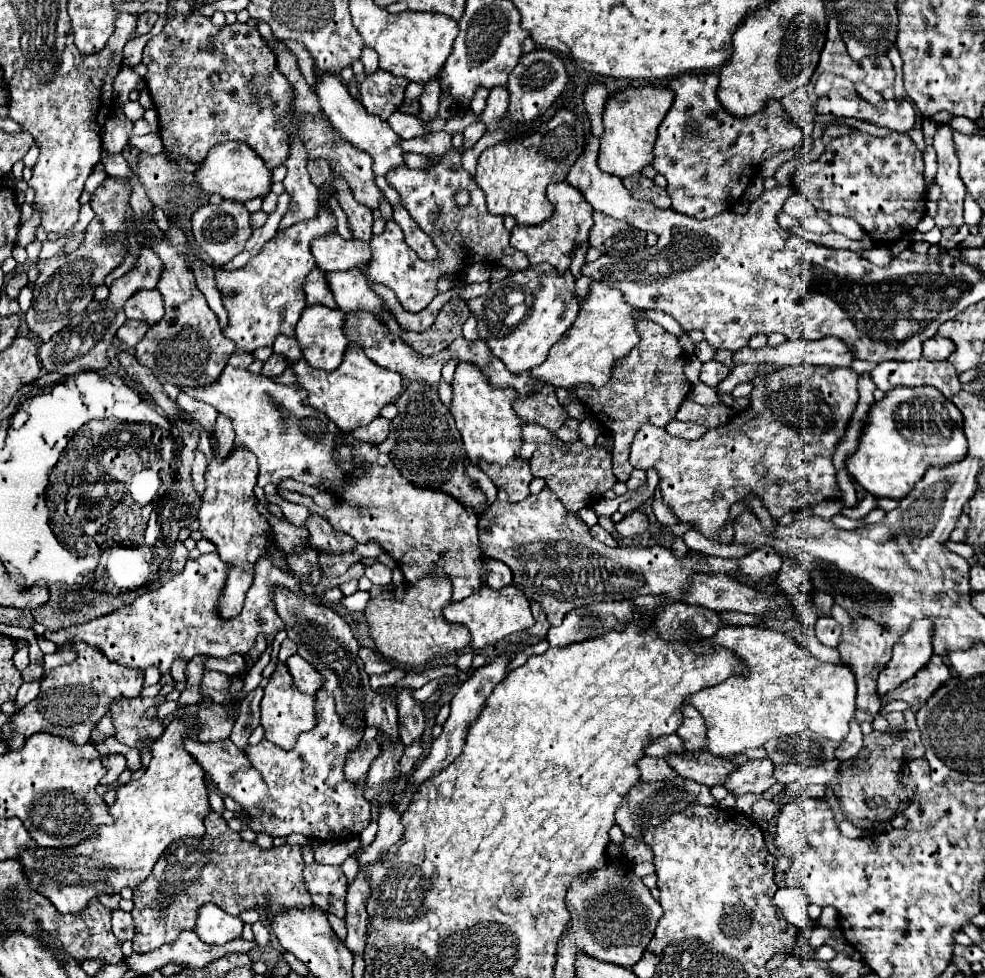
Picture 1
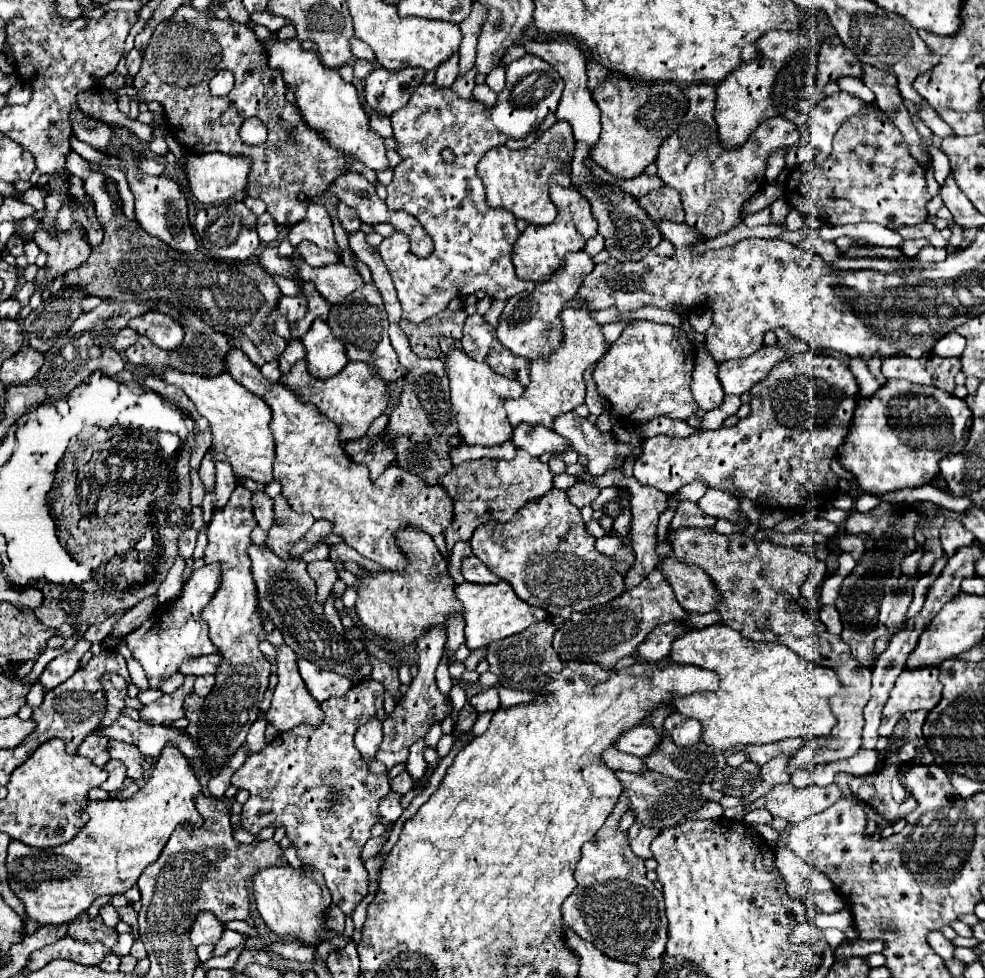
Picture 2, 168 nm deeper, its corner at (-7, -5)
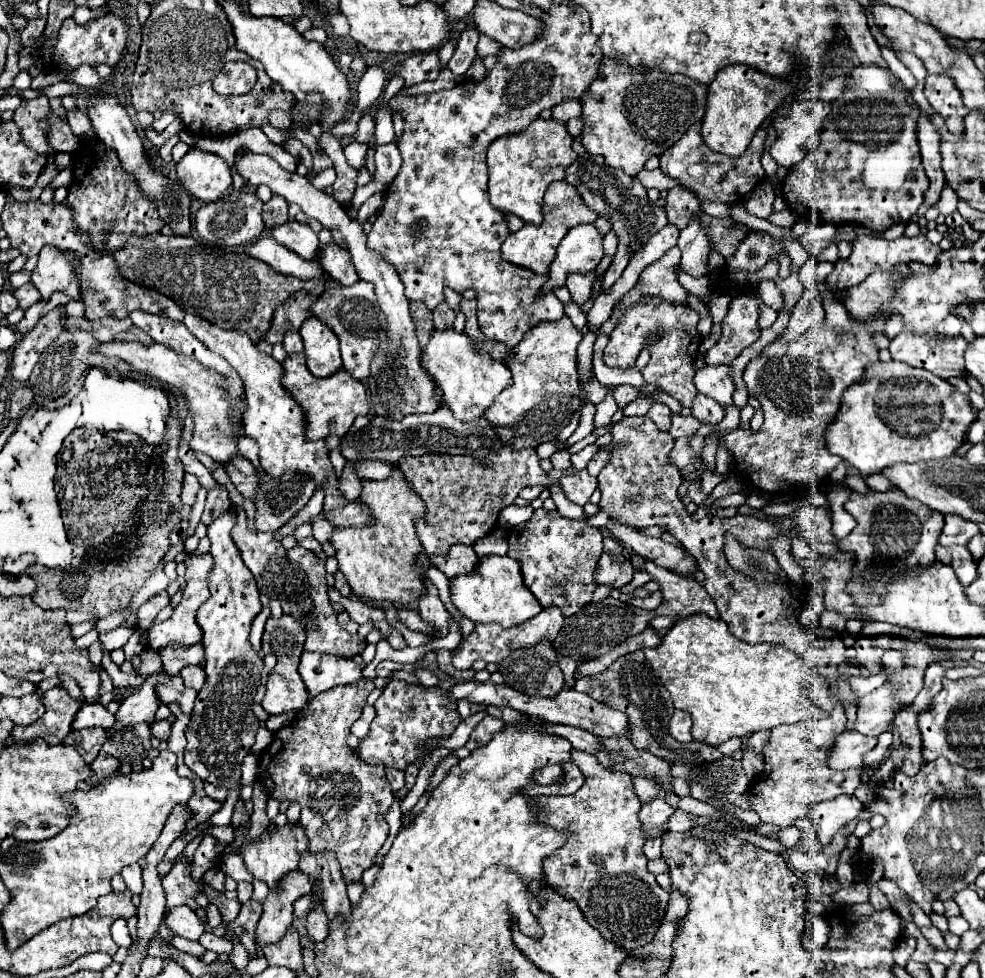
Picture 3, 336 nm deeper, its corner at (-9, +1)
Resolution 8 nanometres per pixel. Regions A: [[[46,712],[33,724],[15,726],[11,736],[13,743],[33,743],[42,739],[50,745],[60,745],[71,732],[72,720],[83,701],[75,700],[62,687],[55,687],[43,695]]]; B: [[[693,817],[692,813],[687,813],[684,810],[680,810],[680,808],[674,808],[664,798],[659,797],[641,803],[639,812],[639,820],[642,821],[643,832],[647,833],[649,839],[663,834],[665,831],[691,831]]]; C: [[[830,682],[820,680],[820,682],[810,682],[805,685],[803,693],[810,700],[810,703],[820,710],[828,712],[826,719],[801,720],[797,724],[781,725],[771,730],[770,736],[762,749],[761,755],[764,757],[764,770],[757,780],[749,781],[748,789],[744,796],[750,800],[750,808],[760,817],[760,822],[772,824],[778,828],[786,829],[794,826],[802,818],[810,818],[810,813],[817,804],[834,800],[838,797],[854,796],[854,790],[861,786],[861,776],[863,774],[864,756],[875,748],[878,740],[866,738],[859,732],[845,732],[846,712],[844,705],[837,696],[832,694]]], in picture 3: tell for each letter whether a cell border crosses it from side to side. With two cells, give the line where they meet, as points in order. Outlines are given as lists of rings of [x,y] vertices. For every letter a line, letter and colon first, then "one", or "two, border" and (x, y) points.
A: one
B: two, border (676, 808), (662, 826), (664, 831)
C: two, border (844, 732), (835, 739), (828, 756), (828, 764), (840, 770), (862, 767)

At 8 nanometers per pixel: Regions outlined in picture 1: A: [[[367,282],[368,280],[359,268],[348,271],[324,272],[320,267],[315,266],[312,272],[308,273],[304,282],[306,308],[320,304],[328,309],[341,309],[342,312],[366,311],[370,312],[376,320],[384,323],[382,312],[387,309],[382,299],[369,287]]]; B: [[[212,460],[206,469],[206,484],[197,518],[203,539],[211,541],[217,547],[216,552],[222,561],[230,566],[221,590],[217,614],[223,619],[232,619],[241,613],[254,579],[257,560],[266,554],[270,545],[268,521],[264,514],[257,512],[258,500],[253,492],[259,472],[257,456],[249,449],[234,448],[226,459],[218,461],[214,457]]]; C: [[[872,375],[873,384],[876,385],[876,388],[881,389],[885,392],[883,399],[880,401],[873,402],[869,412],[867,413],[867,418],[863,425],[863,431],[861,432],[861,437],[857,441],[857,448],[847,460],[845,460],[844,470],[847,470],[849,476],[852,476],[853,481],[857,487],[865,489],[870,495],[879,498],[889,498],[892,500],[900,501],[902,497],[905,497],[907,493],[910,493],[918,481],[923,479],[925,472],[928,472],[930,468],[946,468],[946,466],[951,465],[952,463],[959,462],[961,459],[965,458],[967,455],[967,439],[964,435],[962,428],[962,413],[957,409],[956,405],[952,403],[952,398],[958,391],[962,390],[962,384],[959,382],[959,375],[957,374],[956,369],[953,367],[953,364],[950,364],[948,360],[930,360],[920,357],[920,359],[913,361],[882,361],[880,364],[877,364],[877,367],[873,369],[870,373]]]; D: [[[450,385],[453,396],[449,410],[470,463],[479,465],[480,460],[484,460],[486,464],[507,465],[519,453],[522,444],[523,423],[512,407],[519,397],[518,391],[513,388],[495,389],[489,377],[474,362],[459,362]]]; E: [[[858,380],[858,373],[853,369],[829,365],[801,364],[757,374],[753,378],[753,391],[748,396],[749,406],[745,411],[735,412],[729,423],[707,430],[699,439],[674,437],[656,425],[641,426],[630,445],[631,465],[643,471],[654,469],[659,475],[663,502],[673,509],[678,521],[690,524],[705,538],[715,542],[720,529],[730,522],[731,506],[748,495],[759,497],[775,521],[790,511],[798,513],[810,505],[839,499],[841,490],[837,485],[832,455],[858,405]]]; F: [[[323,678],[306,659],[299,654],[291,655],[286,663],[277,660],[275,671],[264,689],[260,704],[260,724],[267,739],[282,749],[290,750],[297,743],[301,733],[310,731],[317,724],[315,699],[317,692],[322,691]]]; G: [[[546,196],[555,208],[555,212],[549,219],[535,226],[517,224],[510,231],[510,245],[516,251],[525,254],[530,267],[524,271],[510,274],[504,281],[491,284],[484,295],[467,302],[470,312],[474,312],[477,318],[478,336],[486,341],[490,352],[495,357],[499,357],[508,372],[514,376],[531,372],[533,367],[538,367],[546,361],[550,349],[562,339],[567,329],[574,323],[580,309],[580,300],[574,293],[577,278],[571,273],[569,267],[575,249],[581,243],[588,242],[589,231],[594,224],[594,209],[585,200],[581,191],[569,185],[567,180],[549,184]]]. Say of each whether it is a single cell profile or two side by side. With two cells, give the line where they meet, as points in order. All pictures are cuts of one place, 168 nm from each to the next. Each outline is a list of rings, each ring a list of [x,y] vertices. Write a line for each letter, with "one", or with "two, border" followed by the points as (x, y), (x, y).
A: two, border (324, 272), (324, 279), (338, 307)
B: one
C: two, border (885, 392), (900, 386), (929, 385), (935, 386), (951, 400)
D: one
E: one
F: two, border (286, 663), (294, 685), (301, 692), (313, 696)
G: two, border (530, 266), (547, 263), (560, 273), (568, 270)

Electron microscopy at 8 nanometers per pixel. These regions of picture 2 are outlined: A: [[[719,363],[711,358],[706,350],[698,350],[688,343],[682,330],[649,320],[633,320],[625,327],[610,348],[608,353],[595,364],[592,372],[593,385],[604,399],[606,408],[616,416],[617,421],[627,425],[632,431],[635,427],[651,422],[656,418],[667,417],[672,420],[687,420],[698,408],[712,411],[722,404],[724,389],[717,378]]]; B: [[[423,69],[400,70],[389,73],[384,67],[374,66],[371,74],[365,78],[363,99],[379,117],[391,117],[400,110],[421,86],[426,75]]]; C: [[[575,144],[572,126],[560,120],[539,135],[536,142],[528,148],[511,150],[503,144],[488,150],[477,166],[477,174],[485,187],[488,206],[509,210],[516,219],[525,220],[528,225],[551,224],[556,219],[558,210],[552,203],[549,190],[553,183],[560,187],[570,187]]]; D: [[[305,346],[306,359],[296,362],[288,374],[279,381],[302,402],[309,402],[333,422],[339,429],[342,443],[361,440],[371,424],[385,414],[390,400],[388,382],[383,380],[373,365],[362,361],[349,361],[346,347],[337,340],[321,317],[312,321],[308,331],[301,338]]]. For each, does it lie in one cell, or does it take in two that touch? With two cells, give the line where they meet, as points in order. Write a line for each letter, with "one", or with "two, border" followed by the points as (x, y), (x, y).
A: two, border (698, 350), (691, 373), (690, 390), (693, 399), (699, 407)
B: one
C: one
D: two, border (306, 359), (305, 362), (309, 373), (319, 379), (329, 378), (340, 371), (349, 361)

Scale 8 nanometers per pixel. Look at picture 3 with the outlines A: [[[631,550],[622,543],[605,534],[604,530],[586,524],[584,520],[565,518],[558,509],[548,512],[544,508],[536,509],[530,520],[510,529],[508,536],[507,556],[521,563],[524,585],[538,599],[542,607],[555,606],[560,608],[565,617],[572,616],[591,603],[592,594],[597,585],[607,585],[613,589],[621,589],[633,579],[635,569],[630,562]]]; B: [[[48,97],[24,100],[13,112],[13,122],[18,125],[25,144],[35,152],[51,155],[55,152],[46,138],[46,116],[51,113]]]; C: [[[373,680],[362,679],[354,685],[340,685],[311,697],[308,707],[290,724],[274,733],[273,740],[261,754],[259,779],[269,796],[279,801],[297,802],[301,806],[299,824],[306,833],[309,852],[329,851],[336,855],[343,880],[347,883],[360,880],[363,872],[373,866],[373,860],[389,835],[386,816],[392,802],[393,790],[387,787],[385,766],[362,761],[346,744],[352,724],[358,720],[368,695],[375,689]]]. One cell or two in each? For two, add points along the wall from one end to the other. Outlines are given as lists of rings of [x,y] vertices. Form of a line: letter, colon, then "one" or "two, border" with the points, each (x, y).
A: two, border (605, 534), (602, 538), (602, 551), (598, 556), (592, 575), (596, 585)
B: one
C: one

